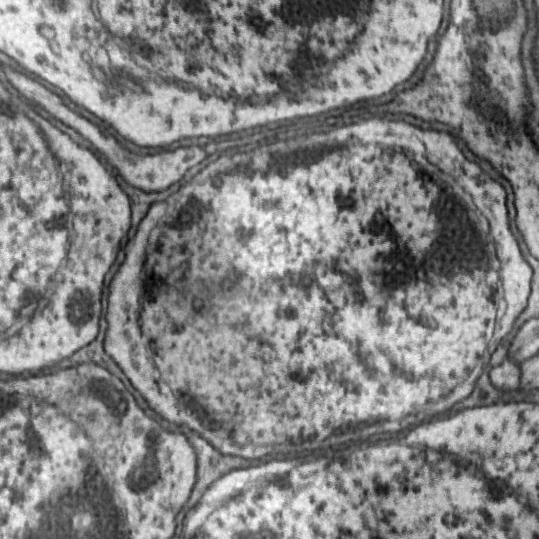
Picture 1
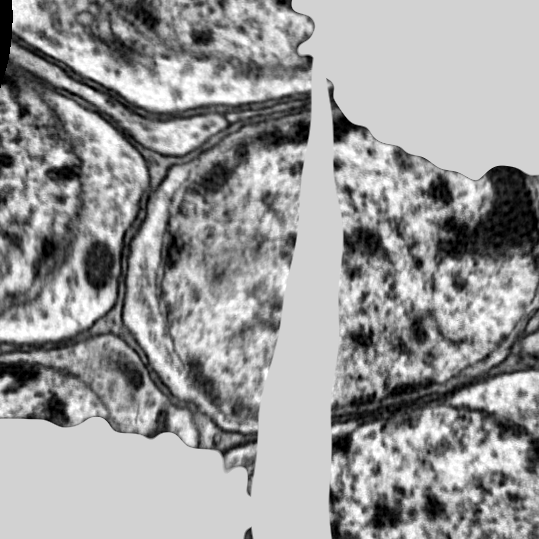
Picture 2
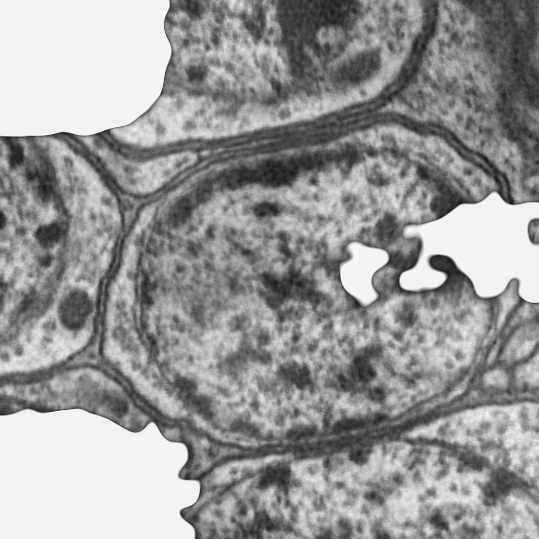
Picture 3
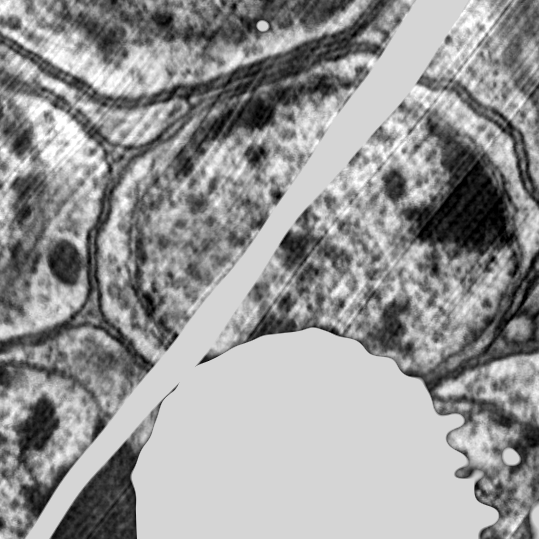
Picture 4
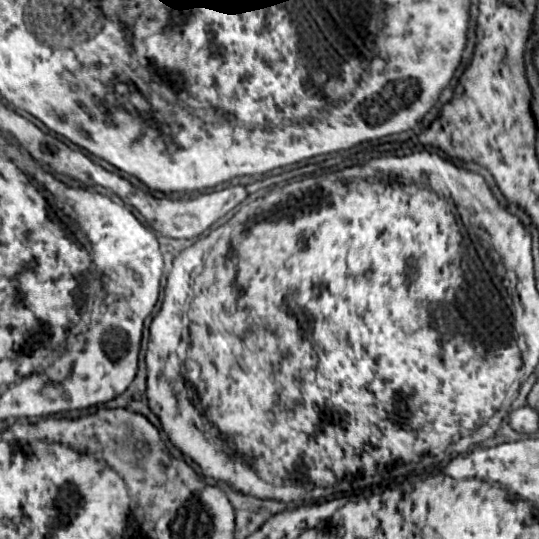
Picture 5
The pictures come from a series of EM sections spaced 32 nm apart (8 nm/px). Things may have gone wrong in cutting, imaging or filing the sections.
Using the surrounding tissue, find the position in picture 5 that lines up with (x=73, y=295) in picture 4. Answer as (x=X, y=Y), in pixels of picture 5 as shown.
(x=119, y=377)

